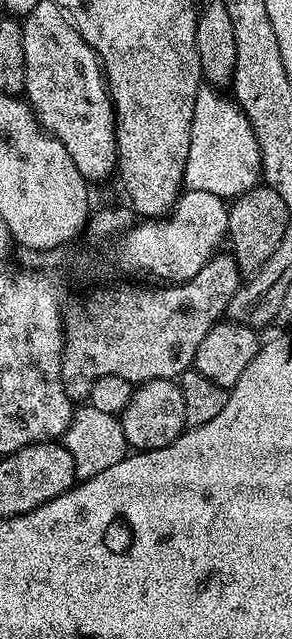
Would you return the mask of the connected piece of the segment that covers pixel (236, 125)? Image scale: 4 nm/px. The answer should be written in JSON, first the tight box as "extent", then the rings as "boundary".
{"extent":[183,85,262,201],"boundary":[[[209,85],[199,87],[196,105],[190,122],[188,161],[184,169],[183,184],[189,190],[212,193],[223,201],[233,201],[239,195],[259,186],[262,179],[262,158],[256,135],[248,117],[238,108],[233,98],[226,99],[221,90]]]}

